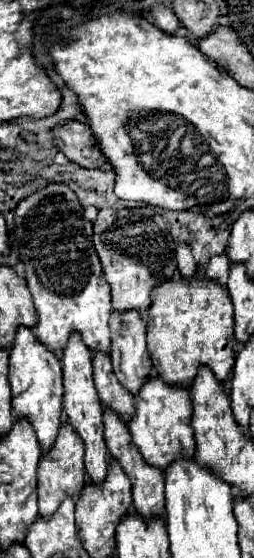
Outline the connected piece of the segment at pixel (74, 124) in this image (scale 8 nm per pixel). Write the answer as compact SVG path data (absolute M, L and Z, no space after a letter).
M70 121L54 129L54 143L58 149L80 167L100 169L106 163L104 153L96 145L96 139L88 125L80 121Z

